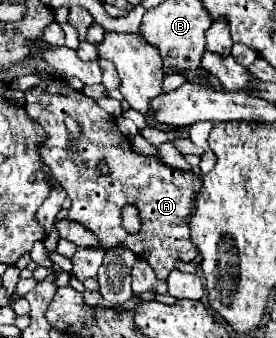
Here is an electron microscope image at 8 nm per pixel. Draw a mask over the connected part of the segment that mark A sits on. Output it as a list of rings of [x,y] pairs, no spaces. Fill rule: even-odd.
[[[35,70],[35,74],[39,76],[39,84],[29,88],[25,92],[25,110],[31,116],[33,122],[37,122],[47,133],[46,141],[39,148],[41,154],[41,162],[47,164],[52,176],[57,178],[57,182],[65,188],[67,196],[71,198],[71,208],[69,208],[69,218],[83,224],[87,230],[91,230],[101,248],[107,246],[119,246],[119,244],[127,244],[129,250],[133,250],[139,258],[145,258],[151,268],[155,270],[155,274],[165,280],[167,274],[175,268],[177,260],[185,260],[191,262],[199,252],[195,250],[191,236],[189,236],[189,224],[187,218],[189,214],[195,210],[195,194],[203,188],[203,180],[199,174],[195,174],[193,170],[185,172],[185,170],[175,170],[165,166],[159,158],[151,158],[151,156],[143,156],[135,150],[131,150],[129,140],[117,130],[117,122],[111,114],[107,114],[97,100],[85,96],[79,90],[73,90],[63,78],[55,78],[45,70]],[[65,118],[73,118],[79,126],[81,126],[81,136],[77,140],[77,146],[73,148],[69,145],[69,132],[65,126]],[[105,158],[109,164],[109,174],[101,176],[97,170],[99,160]],[[127,204],[135,204],[139,210],[139,220],[141,220],[141,230],[137,234],[127,234],[127,230],[123,228],[123,206]]]

